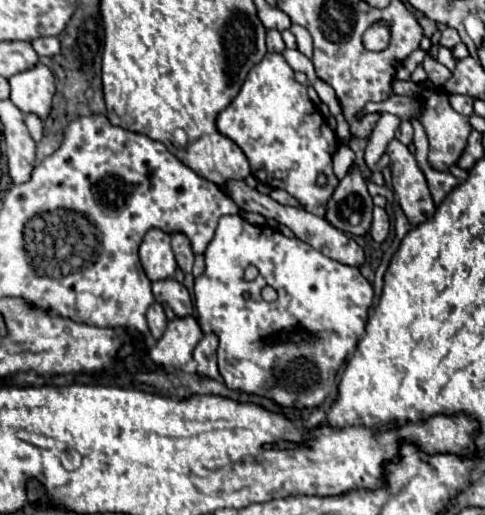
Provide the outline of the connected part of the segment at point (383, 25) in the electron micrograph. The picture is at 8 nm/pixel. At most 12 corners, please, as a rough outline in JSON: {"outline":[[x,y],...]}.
{"outline":[[377,21],[365,31],[369,51],[387,49],[391,25]]}

